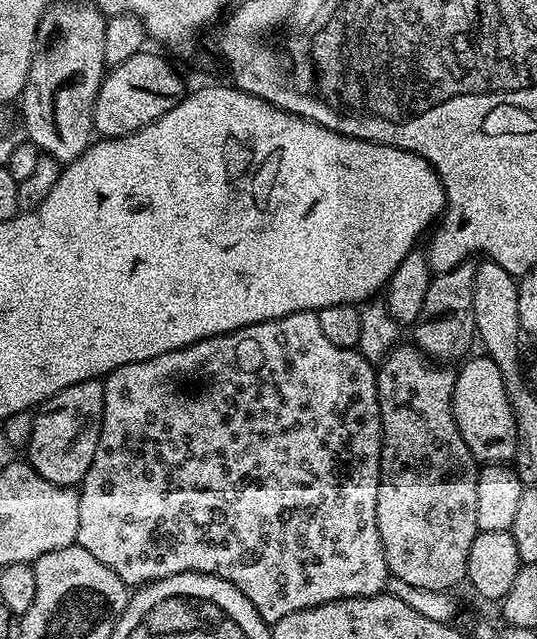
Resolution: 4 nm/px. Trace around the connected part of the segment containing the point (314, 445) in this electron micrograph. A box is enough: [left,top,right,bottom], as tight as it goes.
[76,312,390,623]

